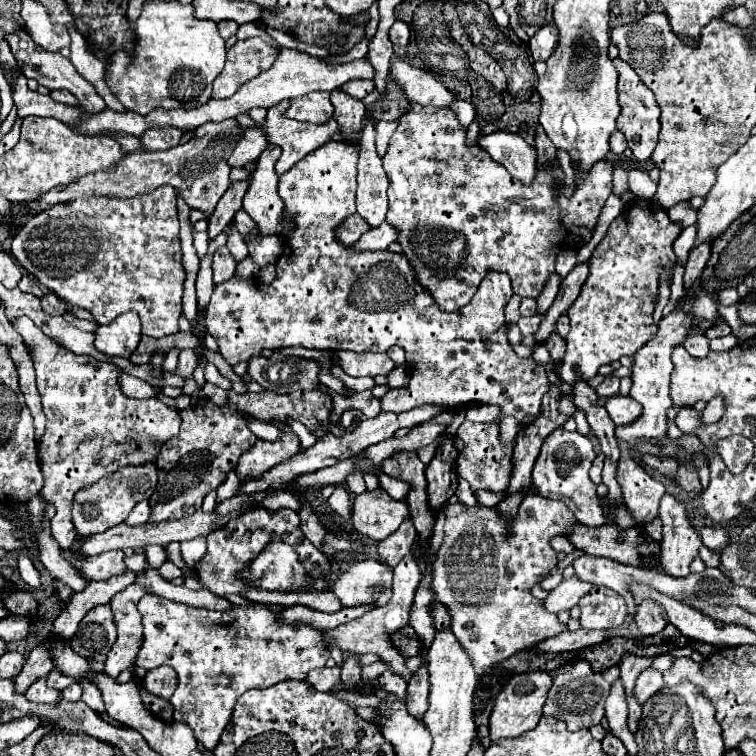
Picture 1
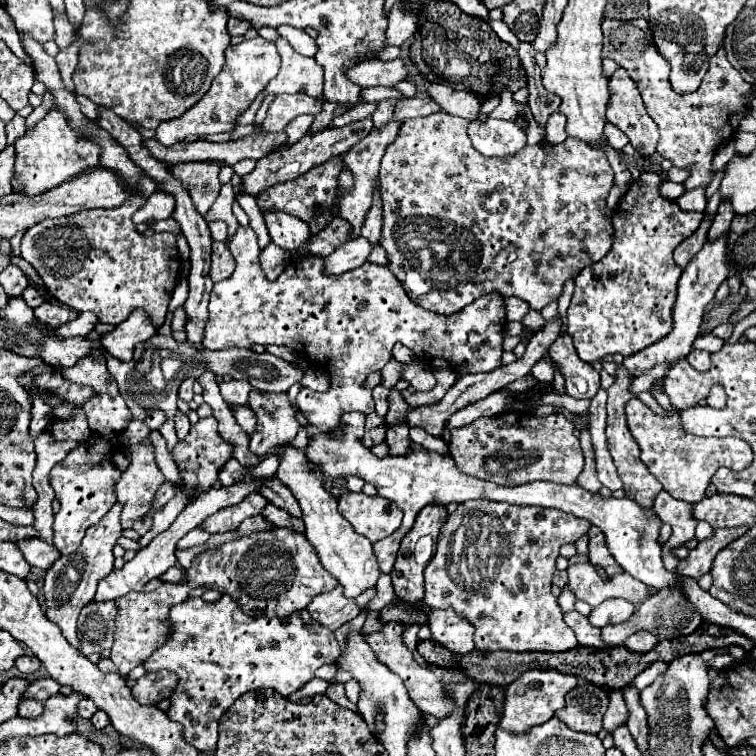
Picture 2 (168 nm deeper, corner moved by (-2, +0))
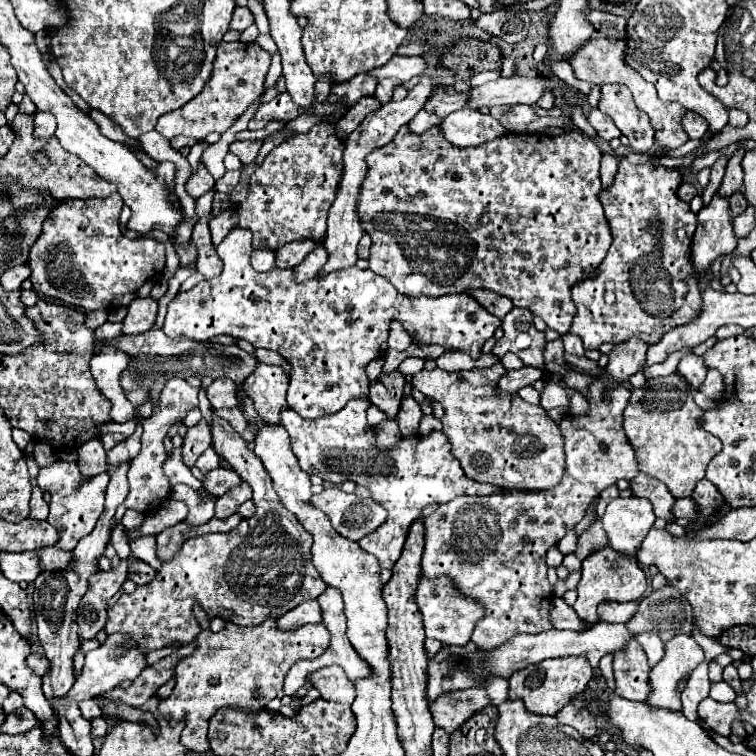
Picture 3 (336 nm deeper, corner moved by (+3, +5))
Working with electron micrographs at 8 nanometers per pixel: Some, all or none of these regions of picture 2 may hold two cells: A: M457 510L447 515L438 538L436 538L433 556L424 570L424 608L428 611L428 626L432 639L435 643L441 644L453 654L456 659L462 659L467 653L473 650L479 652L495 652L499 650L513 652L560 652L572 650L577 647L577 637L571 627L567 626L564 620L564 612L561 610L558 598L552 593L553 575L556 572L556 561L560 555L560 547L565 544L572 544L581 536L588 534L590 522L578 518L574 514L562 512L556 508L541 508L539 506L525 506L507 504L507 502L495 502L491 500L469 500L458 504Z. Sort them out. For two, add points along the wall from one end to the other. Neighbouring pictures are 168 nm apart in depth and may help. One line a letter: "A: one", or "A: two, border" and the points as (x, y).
A: two, border (427, 609), (450, 607), (463, 617), (473, 628), (472, 640), (475, 649)

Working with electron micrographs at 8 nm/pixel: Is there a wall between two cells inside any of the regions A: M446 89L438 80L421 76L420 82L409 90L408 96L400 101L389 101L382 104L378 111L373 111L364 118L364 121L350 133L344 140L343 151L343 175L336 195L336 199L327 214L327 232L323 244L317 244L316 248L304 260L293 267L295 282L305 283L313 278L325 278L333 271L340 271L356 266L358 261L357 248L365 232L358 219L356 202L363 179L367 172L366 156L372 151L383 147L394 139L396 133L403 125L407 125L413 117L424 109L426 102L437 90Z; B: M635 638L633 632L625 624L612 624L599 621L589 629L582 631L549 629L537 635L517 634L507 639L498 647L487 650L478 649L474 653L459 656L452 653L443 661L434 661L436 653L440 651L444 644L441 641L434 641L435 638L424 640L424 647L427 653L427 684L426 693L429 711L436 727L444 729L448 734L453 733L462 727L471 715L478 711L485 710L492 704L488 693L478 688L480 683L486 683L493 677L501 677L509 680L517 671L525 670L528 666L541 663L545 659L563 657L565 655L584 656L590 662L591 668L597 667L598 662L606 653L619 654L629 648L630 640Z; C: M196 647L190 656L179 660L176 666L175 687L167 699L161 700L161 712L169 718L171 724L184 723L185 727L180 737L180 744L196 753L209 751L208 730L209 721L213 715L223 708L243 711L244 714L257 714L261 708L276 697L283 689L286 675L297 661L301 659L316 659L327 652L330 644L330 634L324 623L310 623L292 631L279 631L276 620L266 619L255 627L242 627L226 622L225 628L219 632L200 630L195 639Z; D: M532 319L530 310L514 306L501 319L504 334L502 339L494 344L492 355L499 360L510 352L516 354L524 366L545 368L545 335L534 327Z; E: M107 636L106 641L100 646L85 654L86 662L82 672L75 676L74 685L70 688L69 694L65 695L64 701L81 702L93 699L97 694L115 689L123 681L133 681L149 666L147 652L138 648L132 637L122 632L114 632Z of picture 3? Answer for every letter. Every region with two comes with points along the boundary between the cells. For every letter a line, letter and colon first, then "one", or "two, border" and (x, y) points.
A: two, border (323, 244), (322, 248), (325, 251), (326, 260), (317, 271), (317, 277)
B: two, border (477, 688), (471, 687), (448, 691), (439, 696), (430, 706)
C: one
D: one
E: one

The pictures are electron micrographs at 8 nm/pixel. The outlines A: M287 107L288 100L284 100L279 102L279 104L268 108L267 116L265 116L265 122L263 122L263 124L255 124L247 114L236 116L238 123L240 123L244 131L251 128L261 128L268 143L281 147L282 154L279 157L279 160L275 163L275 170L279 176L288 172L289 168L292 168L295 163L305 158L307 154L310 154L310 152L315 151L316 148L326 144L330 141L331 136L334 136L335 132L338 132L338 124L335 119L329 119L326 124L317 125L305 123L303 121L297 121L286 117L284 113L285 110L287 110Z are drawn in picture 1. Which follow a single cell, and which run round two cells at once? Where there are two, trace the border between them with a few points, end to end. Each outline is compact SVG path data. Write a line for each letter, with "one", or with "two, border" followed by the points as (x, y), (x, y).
A: one

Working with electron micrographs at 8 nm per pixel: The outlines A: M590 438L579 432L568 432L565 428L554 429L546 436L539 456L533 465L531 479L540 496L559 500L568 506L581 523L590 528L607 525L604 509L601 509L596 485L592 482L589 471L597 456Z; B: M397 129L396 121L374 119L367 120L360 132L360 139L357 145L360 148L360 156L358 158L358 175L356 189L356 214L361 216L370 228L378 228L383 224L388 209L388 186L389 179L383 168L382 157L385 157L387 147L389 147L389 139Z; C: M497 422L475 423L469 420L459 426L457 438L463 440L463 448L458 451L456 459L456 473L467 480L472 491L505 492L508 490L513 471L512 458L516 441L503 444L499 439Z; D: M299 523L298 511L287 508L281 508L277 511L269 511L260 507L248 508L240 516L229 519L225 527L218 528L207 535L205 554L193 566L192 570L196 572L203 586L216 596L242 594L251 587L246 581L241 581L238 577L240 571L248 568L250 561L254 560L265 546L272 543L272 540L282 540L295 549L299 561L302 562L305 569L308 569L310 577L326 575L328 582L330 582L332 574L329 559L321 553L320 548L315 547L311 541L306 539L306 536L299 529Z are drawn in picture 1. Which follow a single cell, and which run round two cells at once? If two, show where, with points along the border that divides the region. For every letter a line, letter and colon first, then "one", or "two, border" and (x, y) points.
A: one
B: two, border (375, 122), (373, 124), (375, 151), (381, 157)
C: one
D: one

